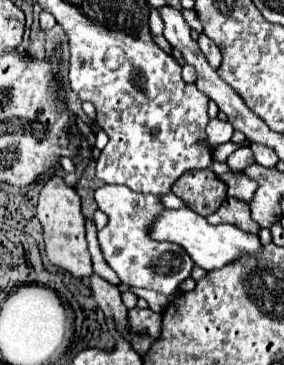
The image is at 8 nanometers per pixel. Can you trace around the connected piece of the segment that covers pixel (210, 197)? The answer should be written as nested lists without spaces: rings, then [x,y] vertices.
[[[202,169],[182,175],[172,185],[172,193],[178,195],[186,207],[206,217],[218,209],[218,203],[222,203],[222,199],[226,199],[226,185],[218,181],[212,169]]]

